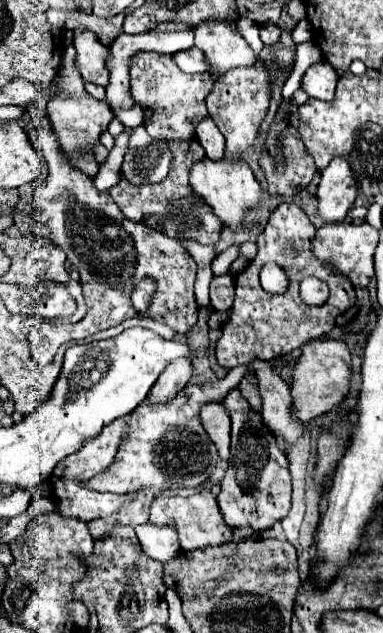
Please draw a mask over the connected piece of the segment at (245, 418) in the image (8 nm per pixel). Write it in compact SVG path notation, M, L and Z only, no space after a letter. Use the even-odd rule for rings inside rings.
M231 390L225 398L225 408L231 416L231 458L229 466L225 470L225 476L221 480L221 490L217 494L219 510L225 518L225 524L229 528L251 528L255 536L263 536L267 530L273 528L275 522L281 522L287 516L287 510L291 508L291 476L289 476L289 462L287 456L277 446L275 436L261 426L261 416L253 412L247 404L247 400L239 394L239 390Z

